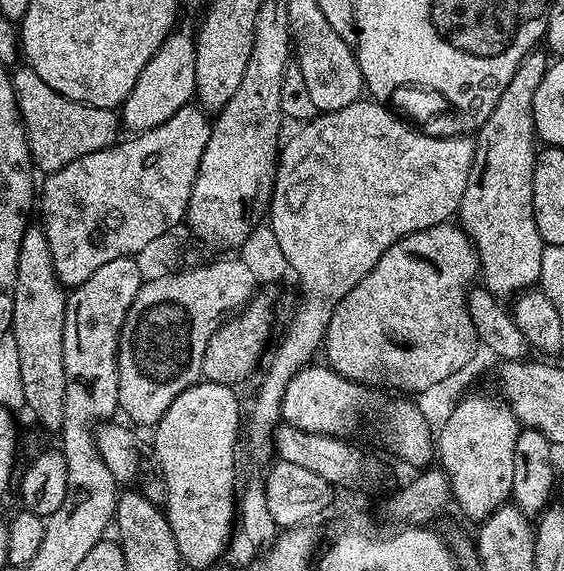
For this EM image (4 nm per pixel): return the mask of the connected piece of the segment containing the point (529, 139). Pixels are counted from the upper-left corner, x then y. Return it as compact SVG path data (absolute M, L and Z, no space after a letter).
M531 52L520 60L508 88L504 88L492 116L479 126L474 138L474 159L468 188L458 205L457 221L478 253L480 282L499 300L509 299L539 285L540 256L544 245L532 208L532 172L536 153L532 100L544 76L548 59Z

